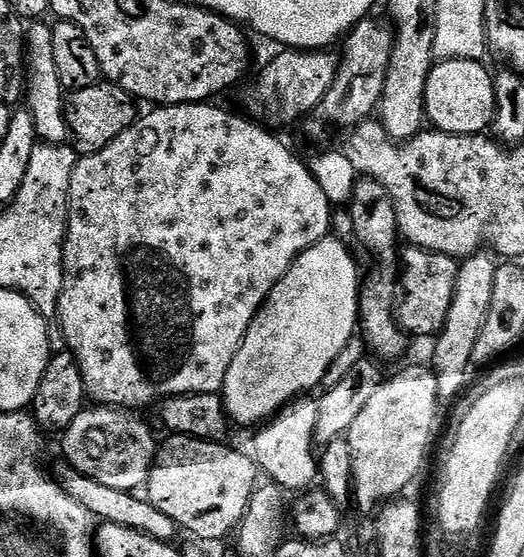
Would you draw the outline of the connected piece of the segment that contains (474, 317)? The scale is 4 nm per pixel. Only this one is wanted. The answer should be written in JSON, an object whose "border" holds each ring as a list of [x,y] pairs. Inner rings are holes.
{"border":[[[479,253],[461,260],[456,277],[456,293],[448,309],[445,325],[436,336],[438,344],[434,347],[432,370],[438,379],[439,400],[446,401],[462,391],[466,383],[466,370],[471,370],[474,362],[473,350],[476,341],[482,336],[486,318],[492,305],[492,285],[496,281],[499,264],[494,263],[495,256],[490,253]]]}

